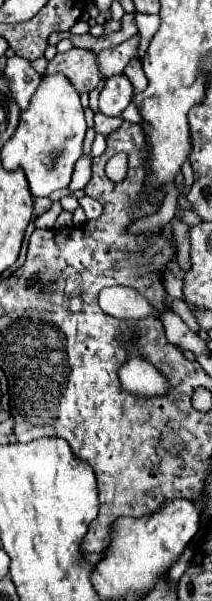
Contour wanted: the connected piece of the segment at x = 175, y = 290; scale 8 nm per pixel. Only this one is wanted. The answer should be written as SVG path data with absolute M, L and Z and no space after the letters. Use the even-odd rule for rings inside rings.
M166 270L162 278L164 278L164 288L166 288L166 292L168 292L170 300L174 300L174 298L180 298L180 300L184 300L184 296L182 296L182 280L174 278L170 270Z

